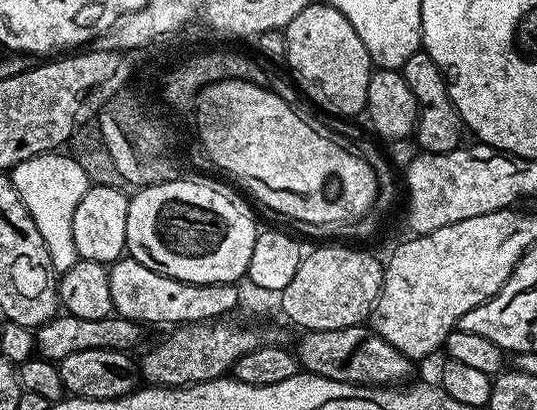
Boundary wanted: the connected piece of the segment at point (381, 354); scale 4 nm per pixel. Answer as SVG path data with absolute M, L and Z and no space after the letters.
M367 324L338 327L334 331L308 331L301 337L304 338L300 346L295 346L294 352L305 374L334 379L338 383L373 387L396 387L411 378L408 376L412 373L413 358L402 355L398 347L390 347L390 343Z

